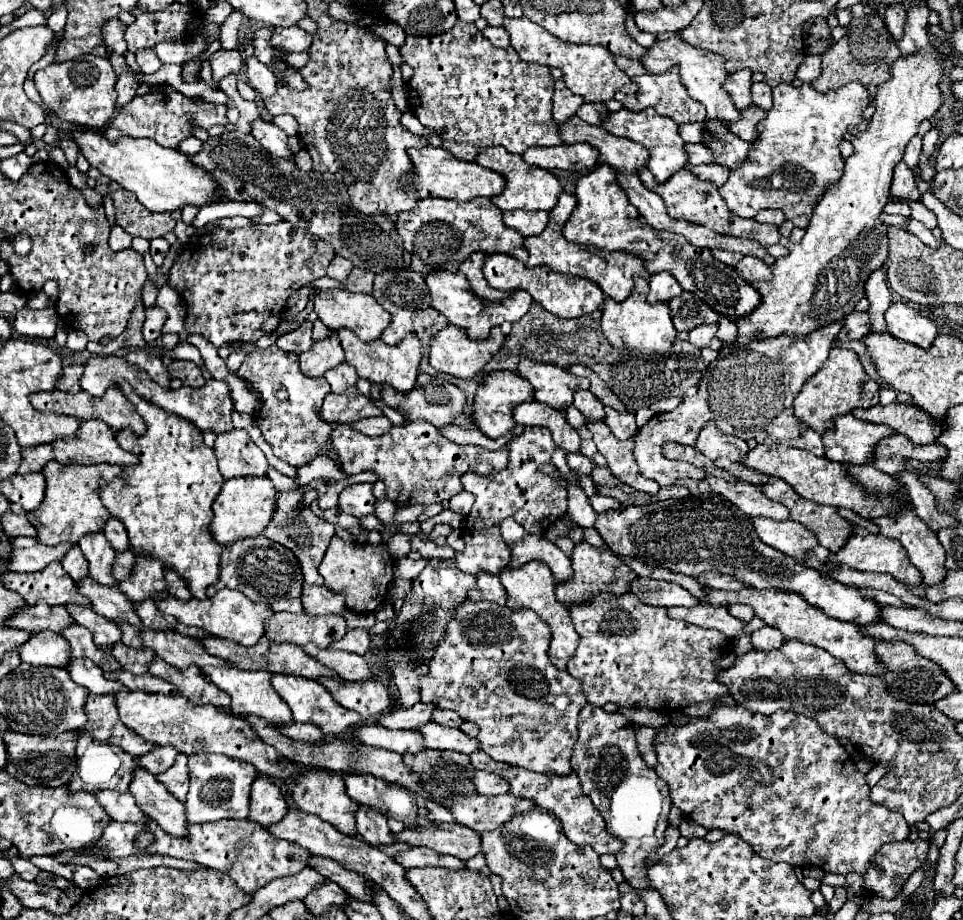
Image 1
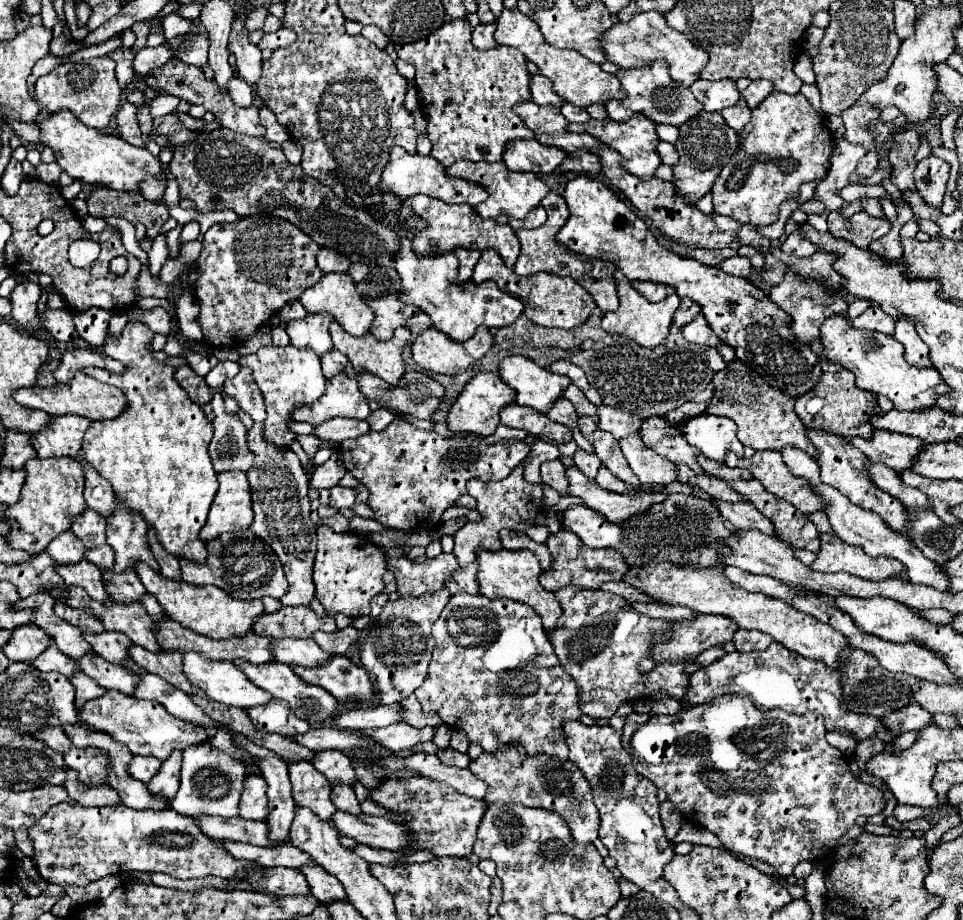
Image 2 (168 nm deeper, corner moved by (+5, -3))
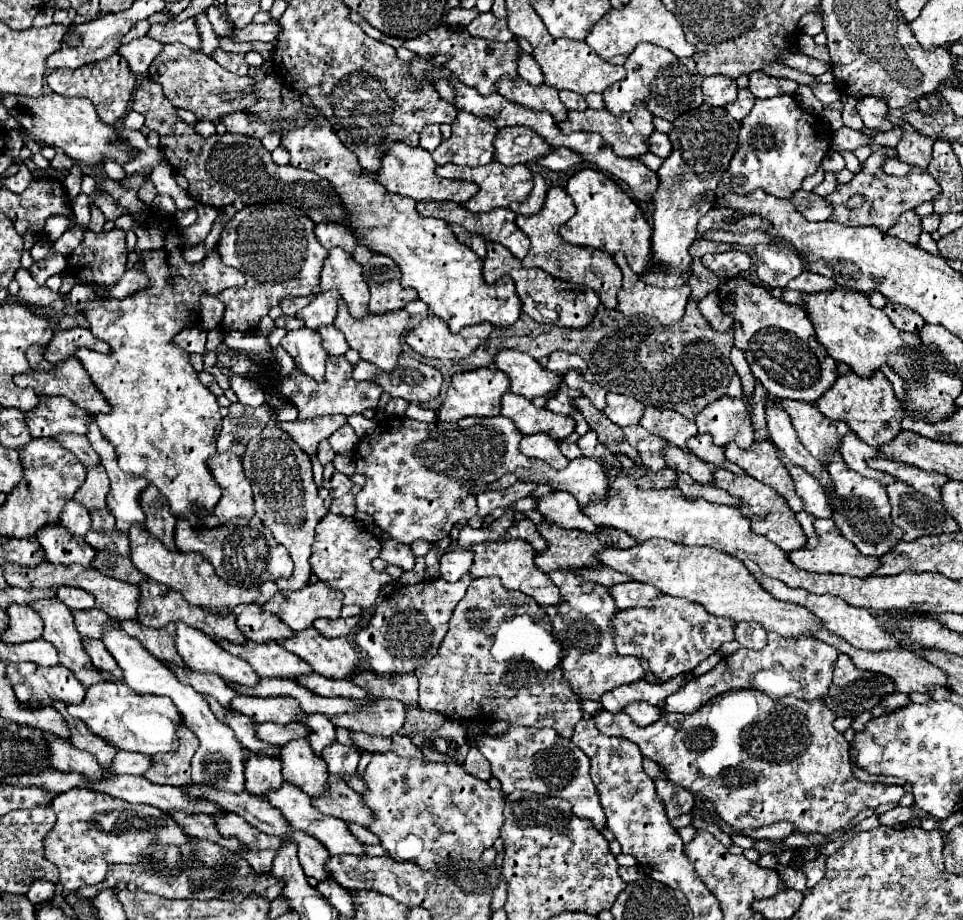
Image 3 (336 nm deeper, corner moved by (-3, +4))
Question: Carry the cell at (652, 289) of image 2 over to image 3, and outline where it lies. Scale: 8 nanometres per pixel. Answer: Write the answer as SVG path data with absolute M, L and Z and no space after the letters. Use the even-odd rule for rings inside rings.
M702 104L700 108L676 118L674 130L668 134L672 140L672 154L658 170L660 188L654 196L656 206L652 248L658 248L654 256L660 264L668 266L668 270L664 268L664 272L660 270L644 274L642 280L646 284L660 288L680 288L688 284L692 262L688 248L696 238L698 220L712 208L708 196L712 196L712 192L720 184L722 174L728 170L728 164L738 146L738 132L740 124L732 120L724 108L714 108L708 104ZM700 196L704 196L704 200L700 200Z

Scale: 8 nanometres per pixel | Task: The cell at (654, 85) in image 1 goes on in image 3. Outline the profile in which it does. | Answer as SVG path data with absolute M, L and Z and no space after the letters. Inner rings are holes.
M638 44L636 50L628 56L624 68L628 76L602 94L606 110L612 114L628 112L638 102L642 102L654 116L674 122L676 116L702 104L702 76L698 74L694 60L678 60L672 56L672 52L654 44Z

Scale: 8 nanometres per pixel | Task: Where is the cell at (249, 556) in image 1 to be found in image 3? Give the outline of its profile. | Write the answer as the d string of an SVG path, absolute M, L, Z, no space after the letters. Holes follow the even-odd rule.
M180 518L174 536L176 536L176 548L180 552L202 554L214 566L216 574L232 586L258 588L266 580L280 580L292 576L294 564L288 550L274 540L272 532L258 518L252 518L250 522L238 518L218 528L202 528L202 530L194 530L188 520Z

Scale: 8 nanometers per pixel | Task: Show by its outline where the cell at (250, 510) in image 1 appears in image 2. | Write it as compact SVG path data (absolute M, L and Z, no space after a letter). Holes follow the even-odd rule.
M224 471L218 475L218 493L214 497L200 539L208 541L226 531L240 531L252 525L252 497L244 471Z

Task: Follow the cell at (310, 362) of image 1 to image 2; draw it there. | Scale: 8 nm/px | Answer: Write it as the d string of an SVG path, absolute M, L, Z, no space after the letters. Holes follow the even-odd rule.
M308 313L304 319L286 323L290 343L296 347L312 347L316 355L324 355L332 349L328 325L334 321L330 313Z

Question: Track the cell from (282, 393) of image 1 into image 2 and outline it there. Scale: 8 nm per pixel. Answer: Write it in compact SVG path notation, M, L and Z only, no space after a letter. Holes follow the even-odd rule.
M294 345L286 347L260 347L256 353L248 357L240 357L240 363L246 367L252 367L256 385L260 387L264 401L266 401L266 421L264 421L264 437L268 443L278 445L278 447L290 447L292 441L296 441L296 435L288 429L288 421L292 415L292 407L298 407L300 403L312 403L324 395L324 383L326 377L322 375L320 369L320 357L310 349L298 349Z

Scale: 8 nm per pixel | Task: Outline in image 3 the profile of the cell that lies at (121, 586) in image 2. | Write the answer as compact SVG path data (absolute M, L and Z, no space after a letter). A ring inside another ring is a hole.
M90 530L86 536L86 542L94 550L108 550L110 553L117 553L124 557L130 556L129 539L119 530L110 530L110 532L102 532L102 534Z

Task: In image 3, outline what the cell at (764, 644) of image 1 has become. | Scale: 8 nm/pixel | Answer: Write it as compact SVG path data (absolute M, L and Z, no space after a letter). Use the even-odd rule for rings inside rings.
M738 622L736 640L750 650L760 650L766 646L766 630L756 622Z

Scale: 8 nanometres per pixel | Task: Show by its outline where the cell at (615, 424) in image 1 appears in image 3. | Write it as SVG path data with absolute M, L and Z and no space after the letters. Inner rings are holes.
M608 394L606 396L604 414L618 426L636 426L640 424L640 416L644 414L644 406L628 396L622 394Z

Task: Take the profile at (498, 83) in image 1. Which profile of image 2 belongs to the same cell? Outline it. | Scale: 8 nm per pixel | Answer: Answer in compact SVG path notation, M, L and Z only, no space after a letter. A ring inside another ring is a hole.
M456 19L456 21L444 23L432 35L416 43L396 45L396 53L400 59L416 67L416 85L420 91L420 105L424 115L428 117L428 139L434 145L430 155L444 167L450 167L452 163L460 159L488 161L488 163L502 161L502 151L510 141L534 139L532 131L528 131L522 119L512 111L516 103L532 99L528 91L530 73L526 71L526 59L518 49L496 45L494 49L480 51L470 43L470 23L464 19Z

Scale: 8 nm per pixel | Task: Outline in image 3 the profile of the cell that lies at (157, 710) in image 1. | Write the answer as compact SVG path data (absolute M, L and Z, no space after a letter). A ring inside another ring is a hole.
M104 682L86 690L86 696L80 704L68 706L70 716L80 718L94 734L106 738L120 750L140 752L140 754L158 754L174 752L180 746L178 728L182 716L166 696L144 696L132 692L124 682Z

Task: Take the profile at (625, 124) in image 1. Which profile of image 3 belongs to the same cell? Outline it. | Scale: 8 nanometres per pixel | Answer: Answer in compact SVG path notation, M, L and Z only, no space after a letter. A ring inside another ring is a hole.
M636 104L634 110L624 112L620 116L610 114L608 110L586 110L586 112L568 112L568 118L558 124L564 134L584 130L584 132L598 132L604 140L610 142L614 152L622 158L638 158L648 152L648 136L654 132L654 116L644 108L644 104Z

